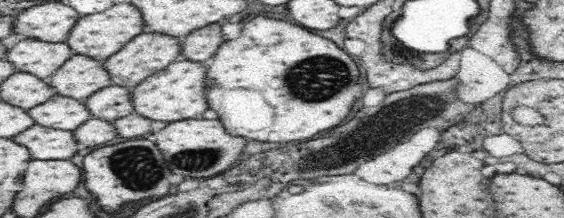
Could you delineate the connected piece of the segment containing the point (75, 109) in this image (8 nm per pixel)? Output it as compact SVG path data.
M54 94L48 101L28 111L36 124L72 131L91 119L90 108L74 96Z

